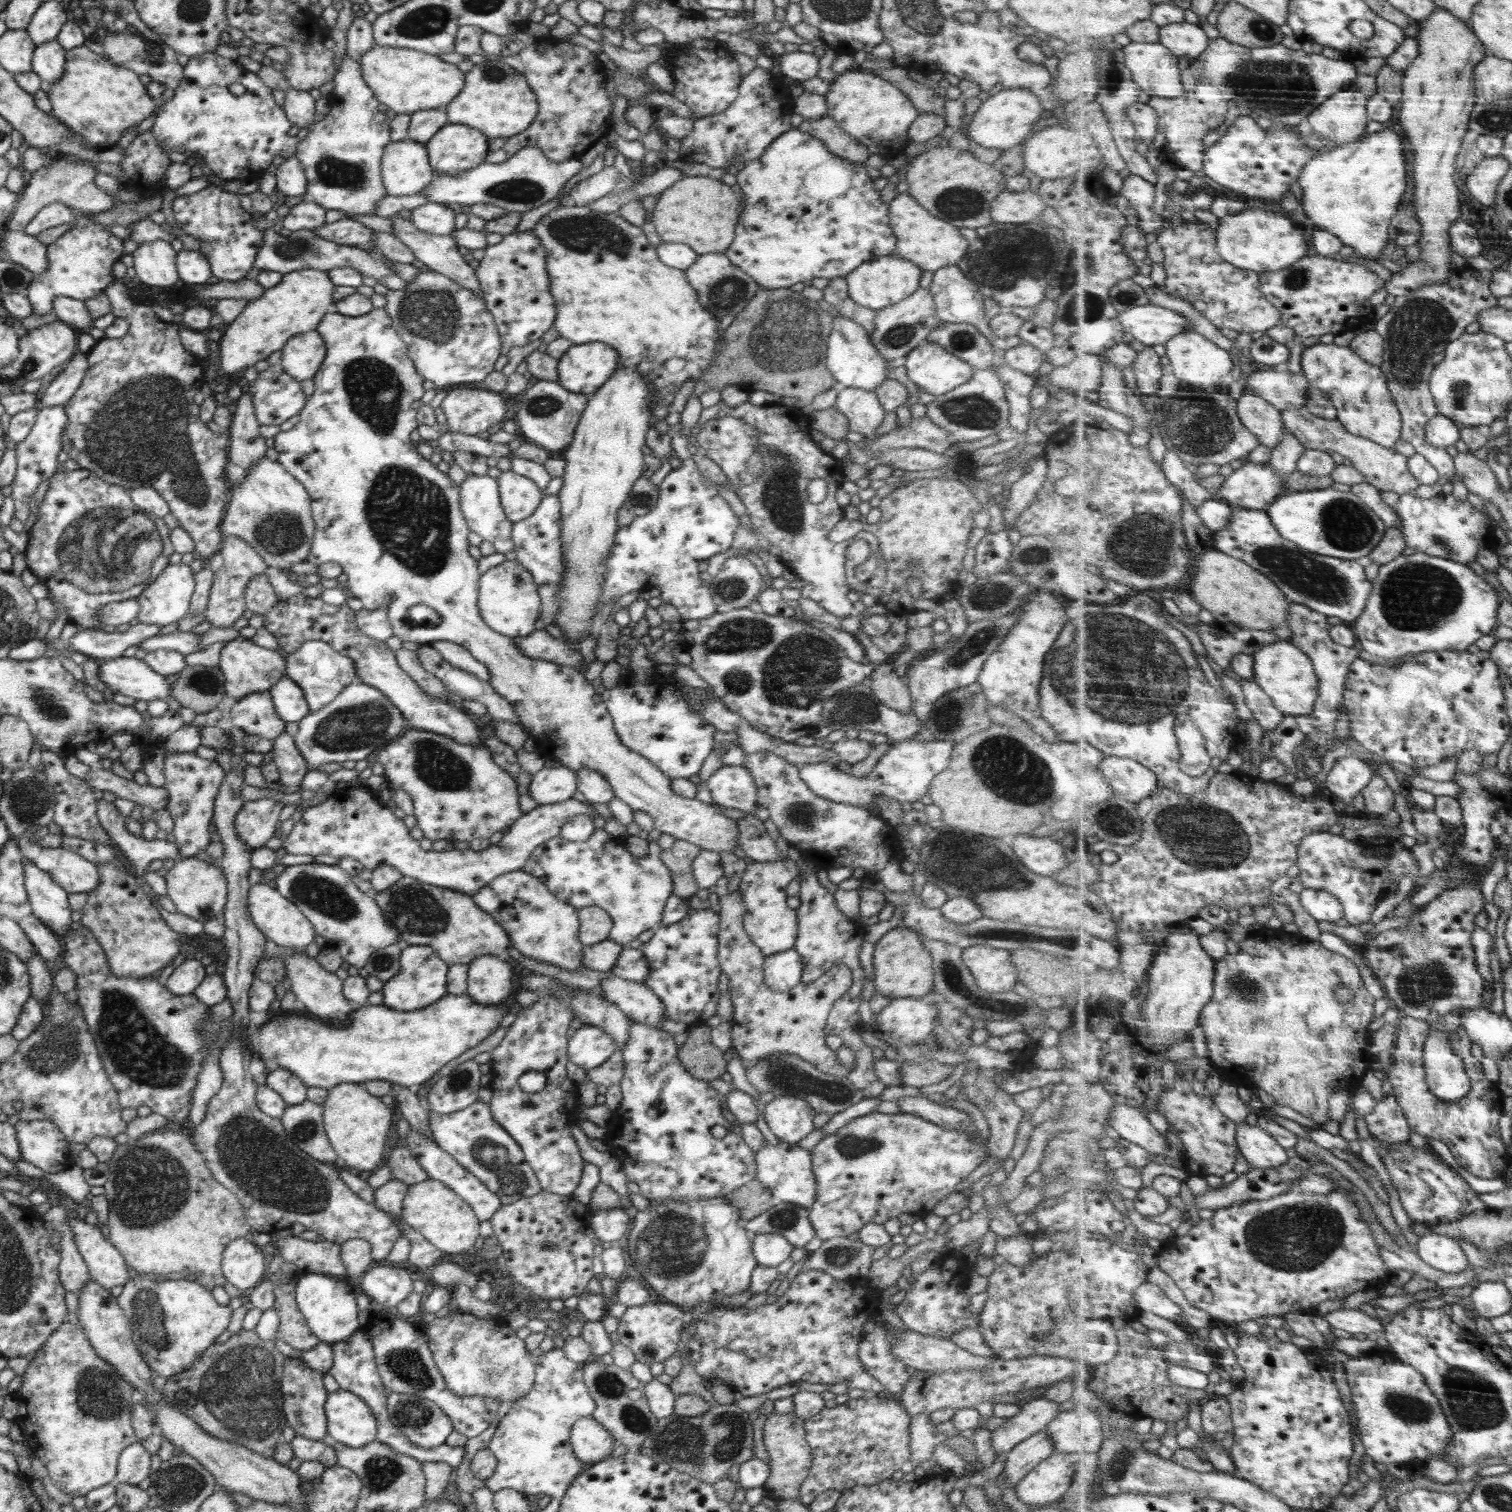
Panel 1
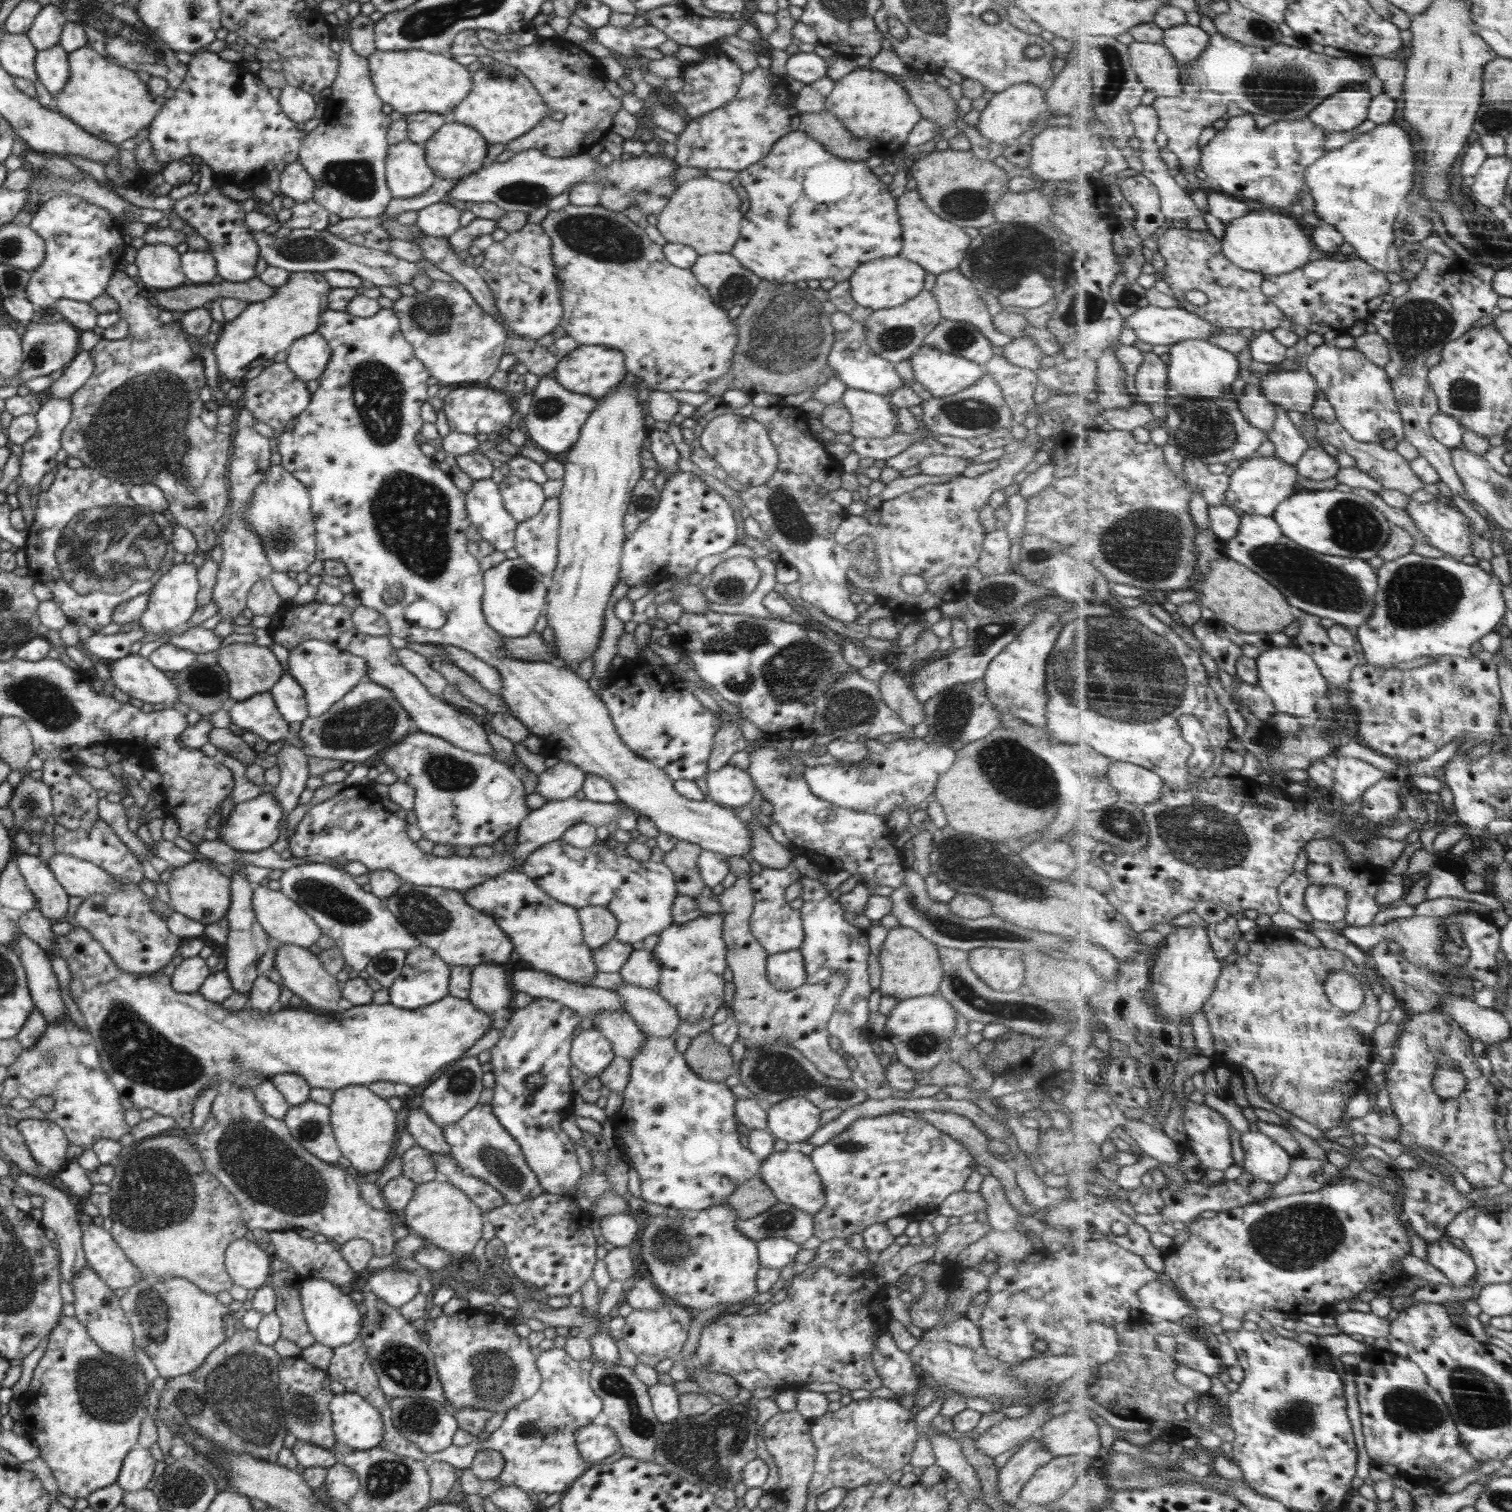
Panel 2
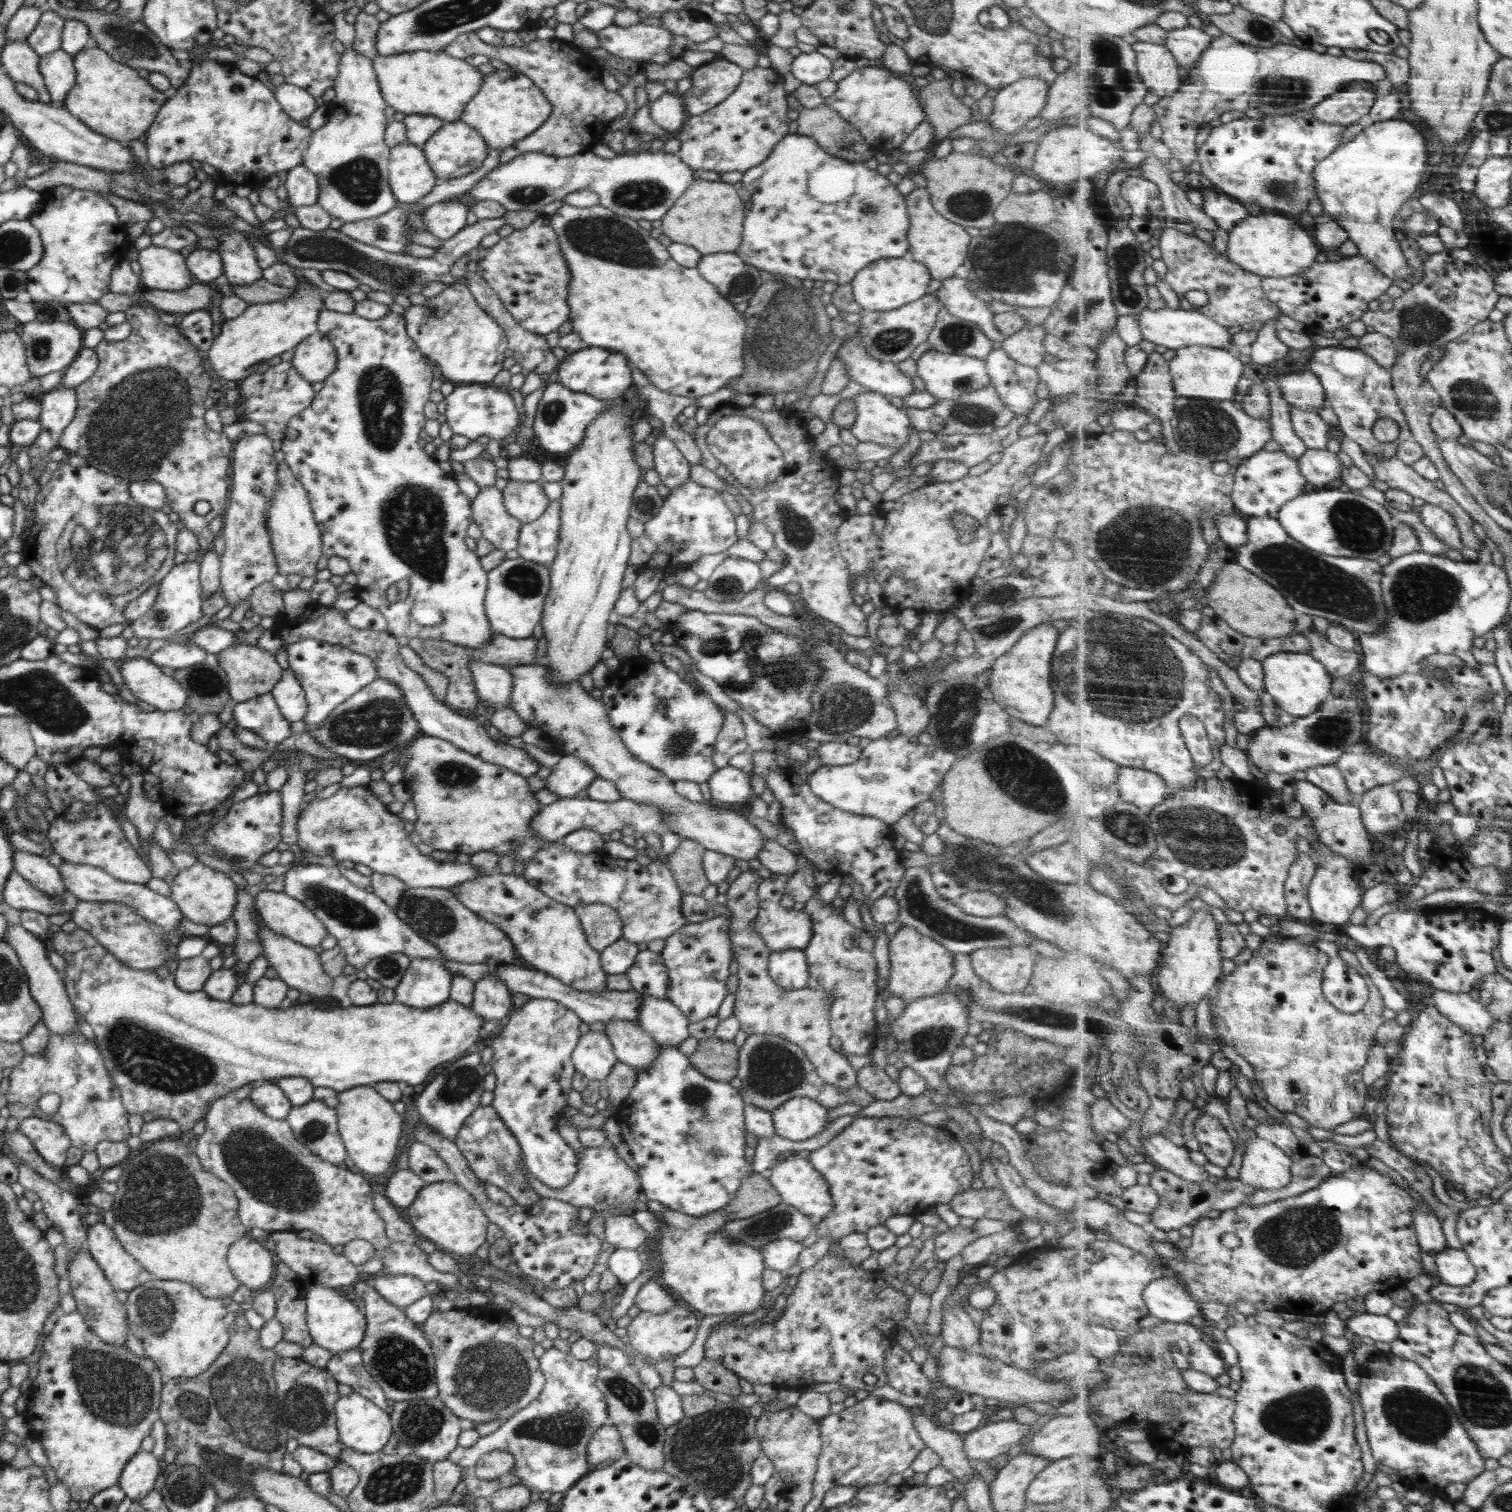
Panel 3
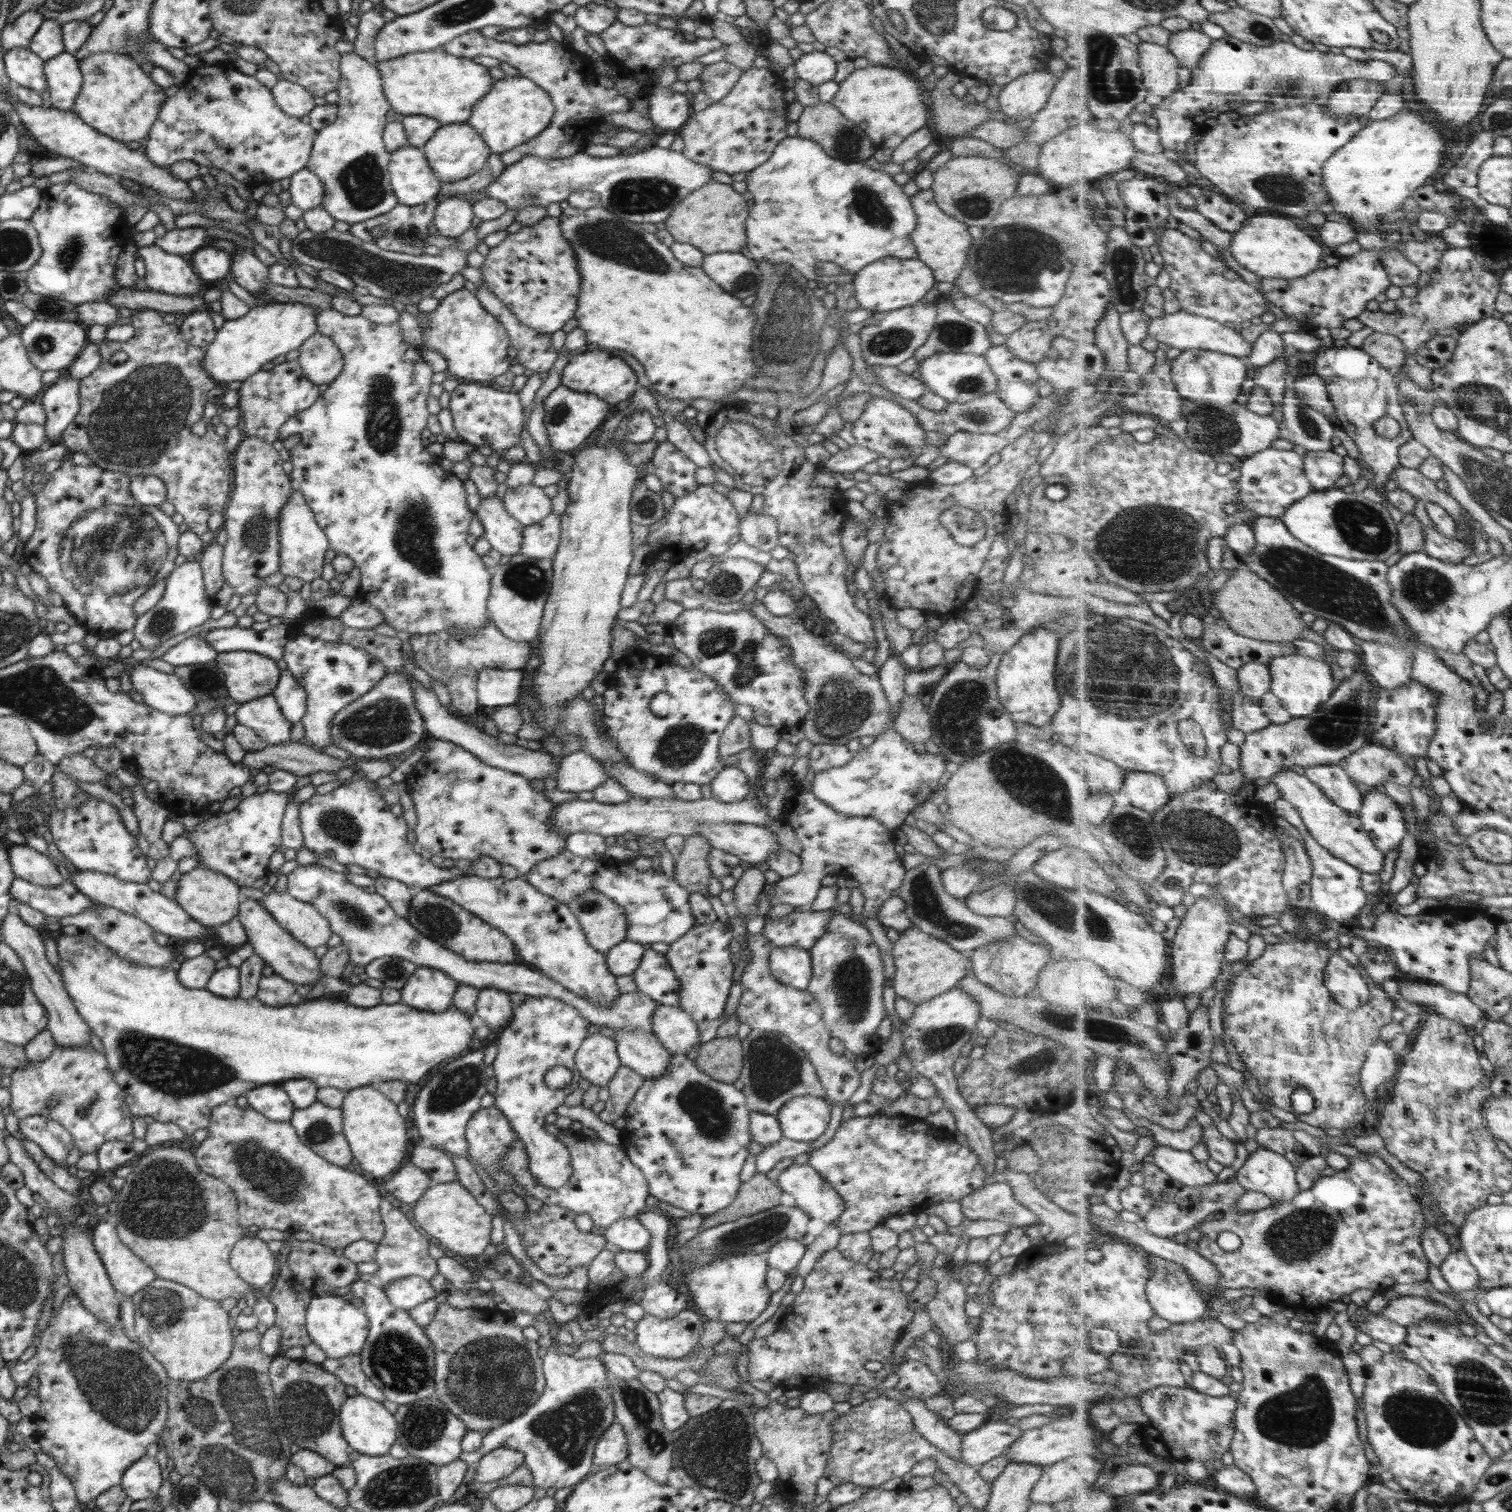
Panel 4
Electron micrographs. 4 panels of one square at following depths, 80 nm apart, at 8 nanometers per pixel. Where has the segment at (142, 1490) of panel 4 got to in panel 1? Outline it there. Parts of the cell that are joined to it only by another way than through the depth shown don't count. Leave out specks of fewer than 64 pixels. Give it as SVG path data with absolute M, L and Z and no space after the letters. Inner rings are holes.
M136 1442L120 1453L116 1481L137 1486L152 1471L151 1454L141 1443Z

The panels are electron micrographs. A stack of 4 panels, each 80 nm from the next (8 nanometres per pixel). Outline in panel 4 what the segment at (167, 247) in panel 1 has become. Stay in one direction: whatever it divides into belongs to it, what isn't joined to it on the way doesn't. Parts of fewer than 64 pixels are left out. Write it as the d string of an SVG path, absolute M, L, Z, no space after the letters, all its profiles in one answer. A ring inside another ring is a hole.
M155 243L140 247L139 253L146 267L143 287L176 296L195 295L203 289L203 280L181 256L168 254Z

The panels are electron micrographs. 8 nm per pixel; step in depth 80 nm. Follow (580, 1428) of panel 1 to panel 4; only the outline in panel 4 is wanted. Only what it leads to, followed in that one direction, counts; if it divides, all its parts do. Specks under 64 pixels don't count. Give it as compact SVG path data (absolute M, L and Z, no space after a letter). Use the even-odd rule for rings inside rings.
M612 1423L594 1447L593 1463L600 1466L618 1464L628 1456L628 1441L622 1425Z

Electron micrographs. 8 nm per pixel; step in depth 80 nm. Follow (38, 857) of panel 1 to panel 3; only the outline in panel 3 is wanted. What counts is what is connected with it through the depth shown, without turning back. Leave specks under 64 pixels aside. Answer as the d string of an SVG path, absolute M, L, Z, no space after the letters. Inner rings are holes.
M62 861L57 868L62 875L65 891L70 891L80 901L90 902L115 902L124 903L134 907L138 914L146 917L150 922L158 925L164 932L173 933L184 917L178 905L171 897L164 897L146 885L133 884L117 880L102 868L91 867L87 864L74 864L70 861Z

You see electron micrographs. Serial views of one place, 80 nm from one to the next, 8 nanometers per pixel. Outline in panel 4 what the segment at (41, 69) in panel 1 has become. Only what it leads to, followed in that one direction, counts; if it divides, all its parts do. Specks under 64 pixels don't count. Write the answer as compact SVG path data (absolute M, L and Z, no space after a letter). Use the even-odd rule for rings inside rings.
M61 52L45 60L43 71L49 90L48 105L65 111L72 111L82 86L79 60L68 52Z

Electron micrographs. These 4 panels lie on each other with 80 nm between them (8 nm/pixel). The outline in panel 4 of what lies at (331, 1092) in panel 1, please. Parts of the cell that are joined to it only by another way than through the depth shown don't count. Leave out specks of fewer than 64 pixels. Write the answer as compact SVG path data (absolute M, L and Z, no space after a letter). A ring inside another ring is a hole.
M371 1085L348 1091L341 1108L344 1113L343 1133L360 1168L375 1177L383 1177L398 1170L412 1136L407 1131L408 1121L398 1113L398 1106L375 1090L375 1085Z

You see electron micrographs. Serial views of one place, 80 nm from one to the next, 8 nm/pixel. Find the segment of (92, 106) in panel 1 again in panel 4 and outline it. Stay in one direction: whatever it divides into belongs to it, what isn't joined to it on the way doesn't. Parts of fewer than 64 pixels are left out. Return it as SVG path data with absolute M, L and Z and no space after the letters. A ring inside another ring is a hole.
M122 52L90 53L79 60L79 67L82 73L82 86L76 97L73 112L97 132L124 144L147 138L158 118L161 106L168 98L165 89L158 86L150 75L144 73L136 60Z

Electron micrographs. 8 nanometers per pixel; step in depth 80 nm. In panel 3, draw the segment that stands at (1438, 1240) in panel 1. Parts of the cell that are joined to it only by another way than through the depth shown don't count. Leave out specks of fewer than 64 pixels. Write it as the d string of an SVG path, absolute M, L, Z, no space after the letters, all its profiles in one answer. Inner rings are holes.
M1448 1247L1444 1253L1437 1254L1439 1274L1447 1287L1465 1287L1477 1279L1479 1270L1466 1249Z

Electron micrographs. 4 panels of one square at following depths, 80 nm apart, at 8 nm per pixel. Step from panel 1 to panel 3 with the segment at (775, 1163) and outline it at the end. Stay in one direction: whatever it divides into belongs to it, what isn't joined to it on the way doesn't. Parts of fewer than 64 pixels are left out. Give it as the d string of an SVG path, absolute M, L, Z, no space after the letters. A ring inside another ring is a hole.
M793 1154L780 1164L774 1164L767 1172L767 1179L781 1196L786 1204L797 1208L806 1216L828 1216L834 1212L833 1196L830 1194L829 1184L826 1179L812 1167L808 1159Z

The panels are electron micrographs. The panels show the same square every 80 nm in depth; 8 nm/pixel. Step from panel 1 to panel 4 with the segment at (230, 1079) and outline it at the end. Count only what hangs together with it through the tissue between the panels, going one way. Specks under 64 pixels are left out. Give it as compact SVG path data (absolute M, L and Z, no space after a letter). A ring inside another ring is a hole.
M235 1100L226 1102L226 1104L220 1104L216 1108L212 1108L212 1114L210 1114L210 1126L208 1126L208 1138L204 1142L200 1143L200 1146L192 1151L192 1154L196 1160L197 1165L210 1176L215 1176L220 1180L223 1180L234 1192L237 1198L238 1205L238 1220L239 1225L242 1228L257 1226L259 1229L276 1229L279 1231L289 1231L290 1233L296 1233L300 1231L306 1231L312 1234L313 1240L324 1244L330 1248L344 1248L355 1240L370 1241L376 1245L382 1240L385 1233L385 1227L380 1217L379 1204L382 1200L378 1189L374 1185L369 1184L366 1178L362 1175L352 1172L338 1165L331 1164L328 1160L318 1156L316 1152L308 1148L306 1144L303 1144L299 1139L294 1127L290 1122L274 1122L274 1120L266 1119L260 1112L253 1110L249 1105L244 1108L240 1108L235 1103Z

